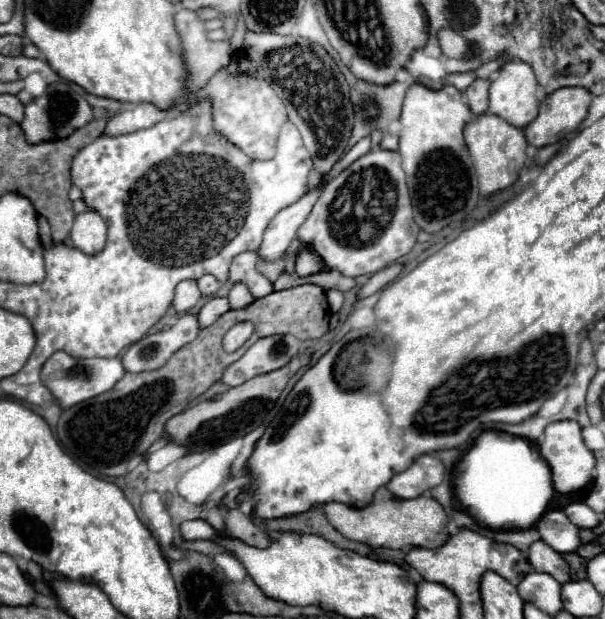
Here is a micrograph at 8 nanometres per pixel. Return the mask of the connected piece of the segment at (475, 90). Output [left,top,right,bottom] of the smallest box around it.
[464,79,488,115]

